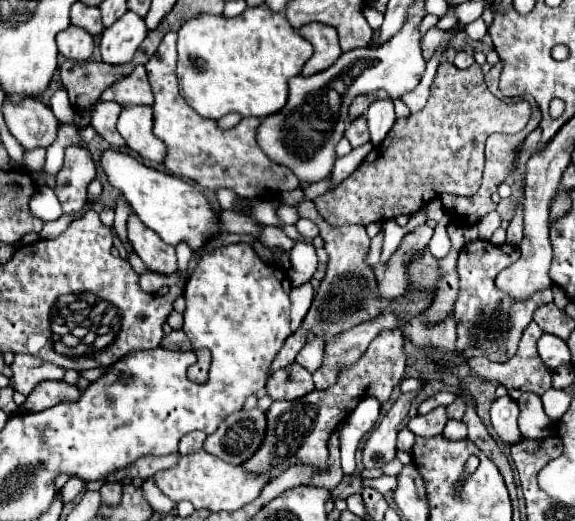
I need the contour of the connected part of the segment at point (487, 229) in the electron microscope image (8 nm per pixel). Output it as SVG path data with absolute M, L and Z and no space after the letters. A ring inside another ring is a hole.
M497 211L485 215L485 217L477 223L477 227L479 227L479 239L489 241L489 237L493 235L493 231L495 231L499 225L501 225L501 217L499 217Z

